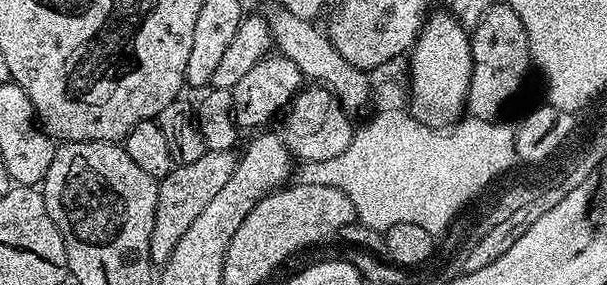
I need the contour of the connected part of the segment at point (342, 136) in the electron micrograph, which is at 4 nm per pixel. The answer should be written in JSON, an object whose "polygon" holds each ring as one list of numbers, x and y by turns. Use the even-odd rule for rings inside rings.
{"polygon":[[318,85,300,88,284,110,282,119,283,142,291,155,300,162,327,161,340,153,345,153,355,132,352,118,336,101,335,95,327,88]]}

